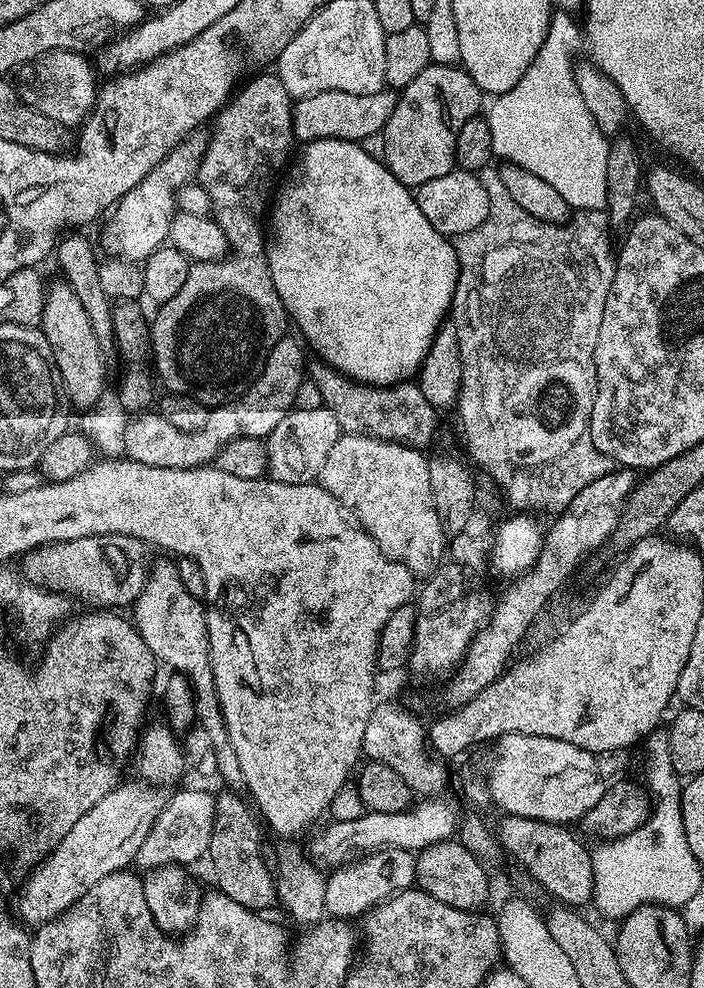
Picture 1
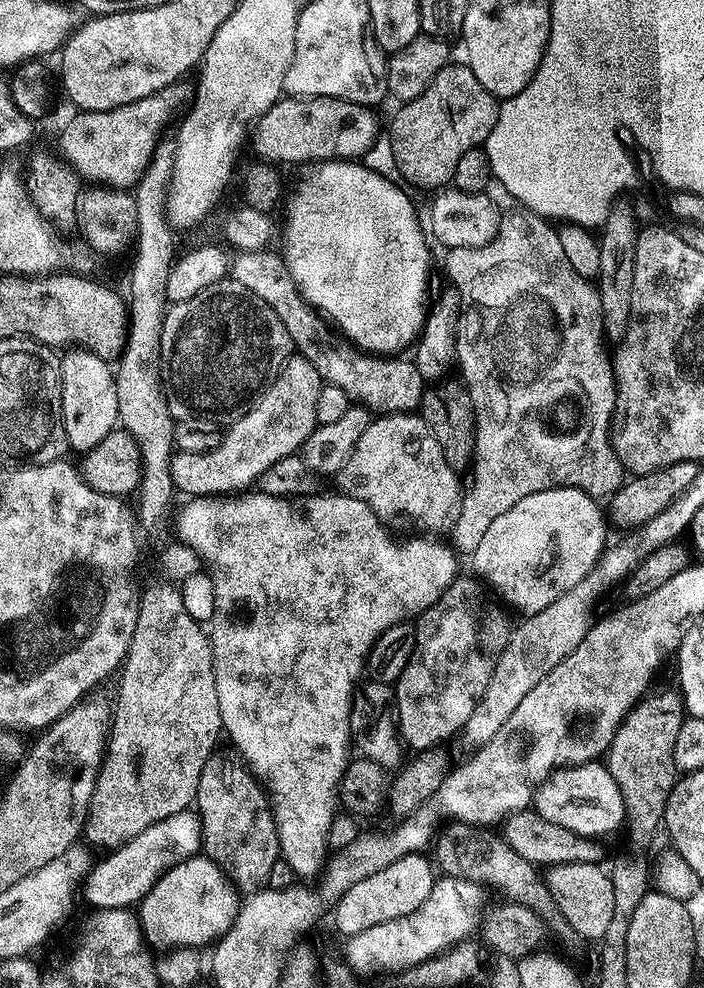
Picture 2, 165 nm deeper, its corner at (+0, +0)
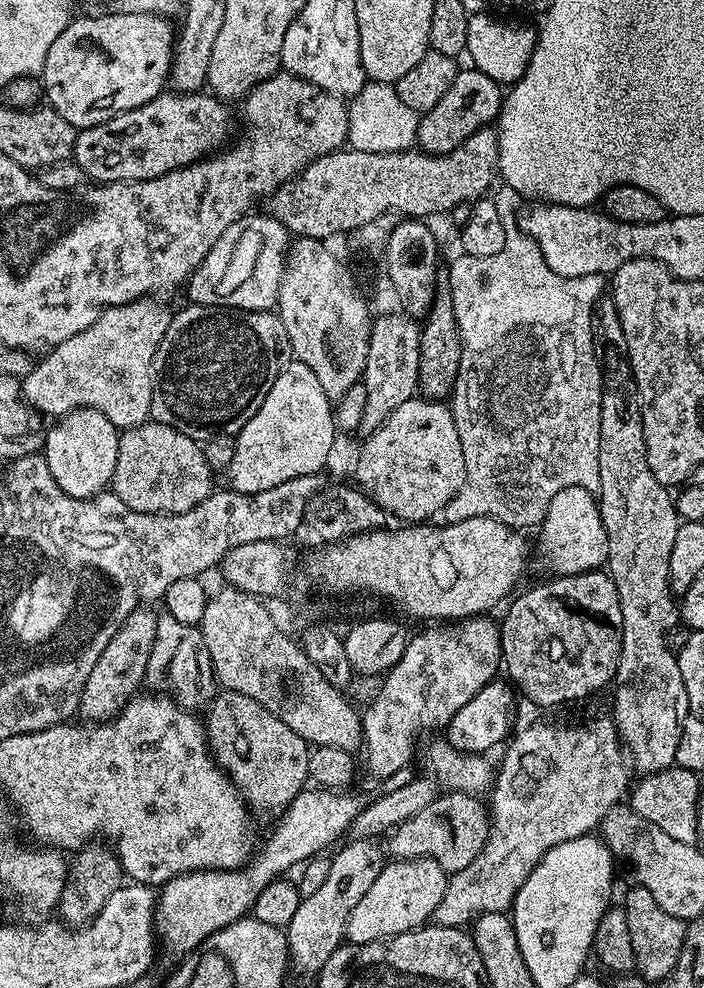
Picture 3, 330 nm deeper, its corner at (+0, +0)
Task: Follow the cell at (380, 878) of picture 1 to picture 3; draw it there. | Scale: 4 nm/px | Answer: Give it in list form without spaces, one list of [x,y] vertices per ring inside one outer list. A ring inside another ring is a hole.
[[[417,856],[415,860],[393,859],[385,863],[370,890],[366,890],[365,896],[350,913],[344,931],[345,941],[349,944],[369,944],[425,927],[435,917],[449,879],[449,873],[444,872],[438,862],[424,856]]]

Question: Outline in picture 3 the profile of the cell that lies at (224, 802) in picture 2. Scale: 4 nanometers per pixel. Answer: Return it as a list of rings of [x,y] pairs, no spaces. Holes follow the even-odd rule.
[[[217,691],[206,713],[208,750],[238,789],[244,803],[253,813],[283,813],[288,803],[309,783],[309,743],[290,730],[281,718],[245,694]]]

